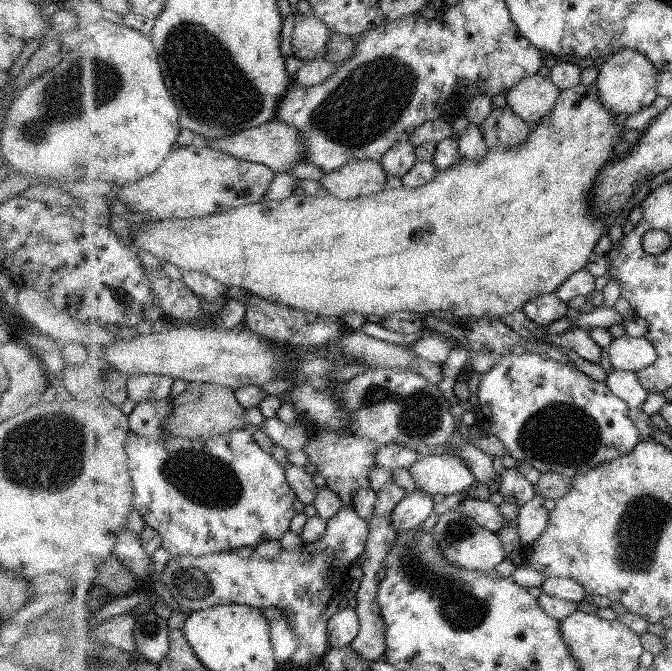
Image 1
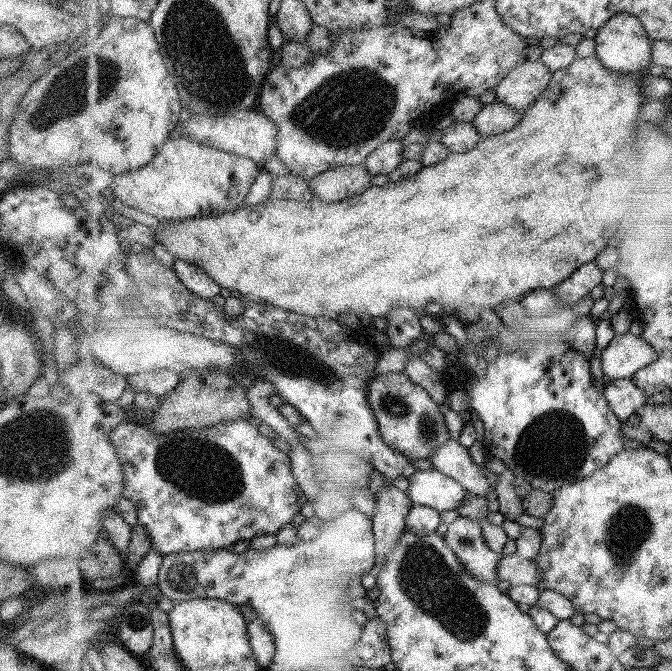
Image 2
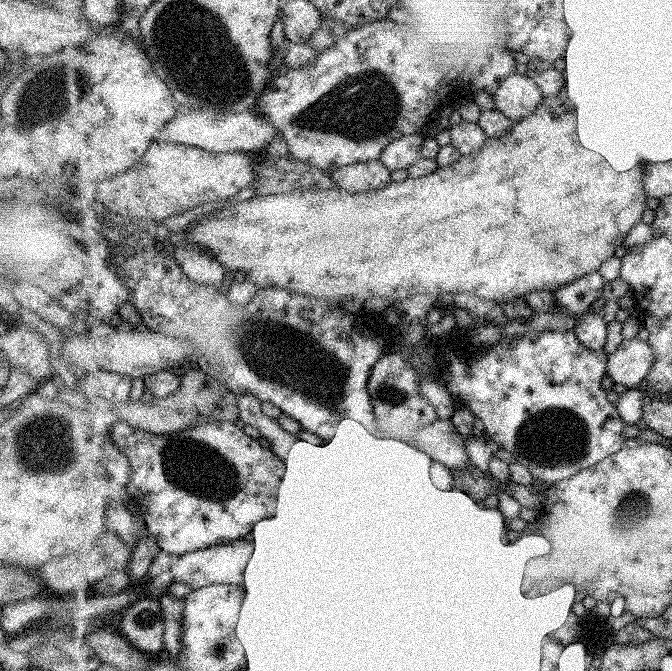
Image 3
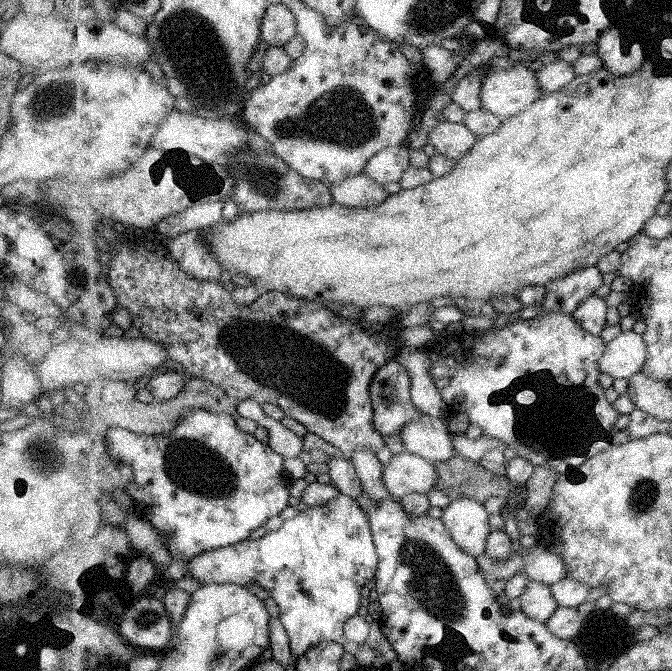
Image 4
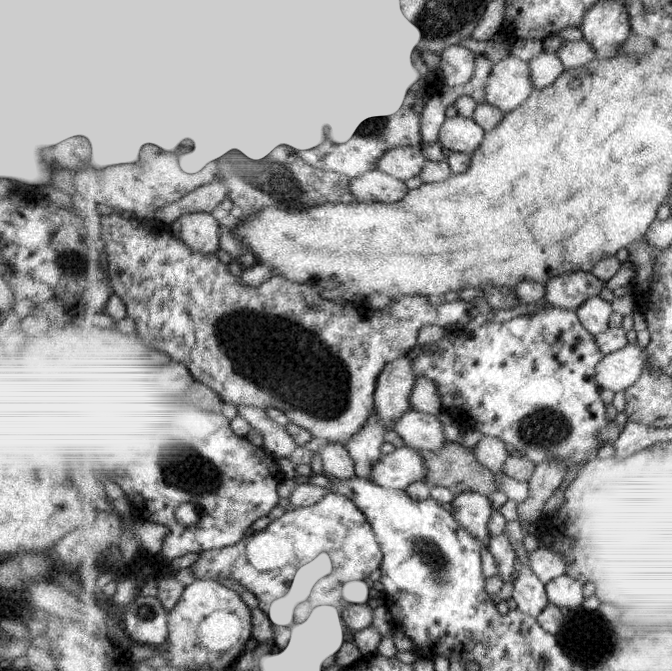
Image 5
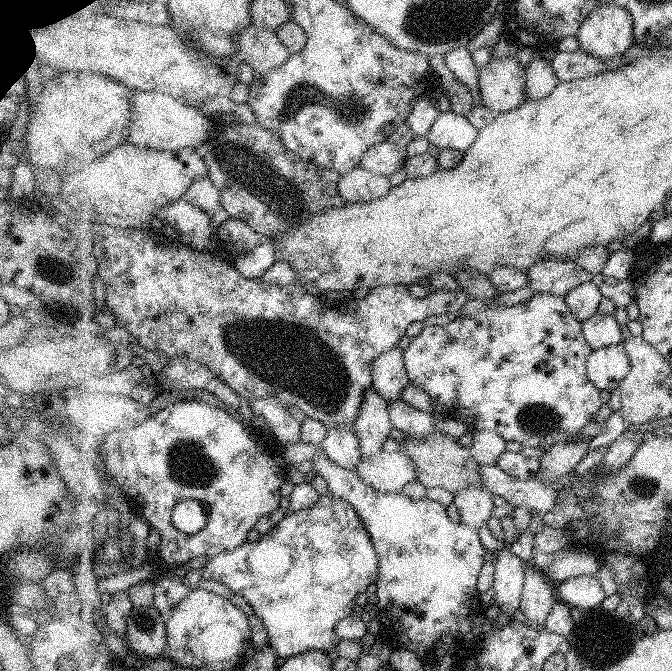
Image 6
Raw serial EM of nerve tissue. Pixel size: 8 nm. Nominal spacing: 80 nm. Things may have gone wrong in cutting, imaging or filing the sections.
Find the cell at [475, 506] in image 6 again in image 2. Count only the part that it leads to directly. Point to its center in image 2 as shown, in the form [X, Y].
[465, 535]

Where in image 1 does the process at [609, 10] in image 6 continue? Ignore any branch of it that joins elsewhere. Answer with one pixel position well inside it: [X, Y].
[628, 82]

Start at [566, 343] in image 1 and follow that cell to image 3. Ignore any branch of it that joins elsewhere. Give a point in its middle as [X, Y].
[592, 328]

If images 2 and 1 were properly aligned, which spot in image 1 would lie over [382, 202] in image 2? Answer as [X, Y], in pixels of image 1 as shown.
[394, 205]

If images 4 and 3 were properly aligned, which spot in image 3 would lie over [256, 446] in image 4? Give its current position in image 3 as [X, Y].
[256, 449]

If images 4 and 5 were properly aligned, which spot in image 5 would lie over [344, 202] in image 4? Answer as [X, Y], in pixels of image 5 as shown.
[362, 196]

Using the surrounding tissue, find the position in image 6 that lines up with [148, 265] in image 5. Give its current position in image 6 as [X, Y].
[148, 277]

